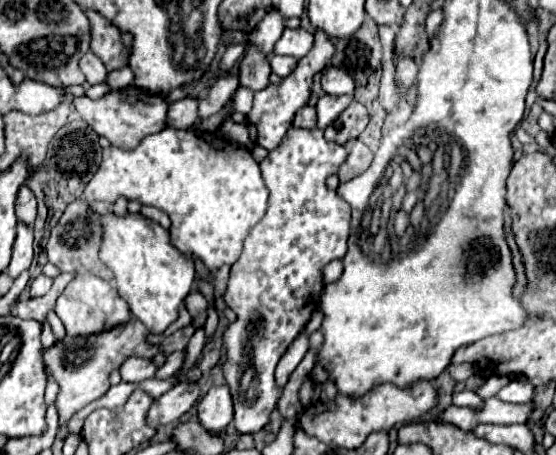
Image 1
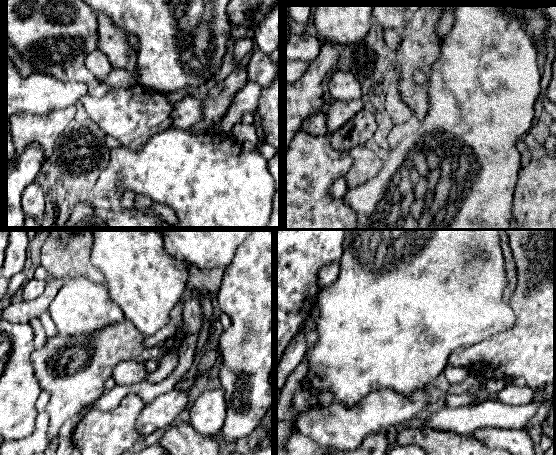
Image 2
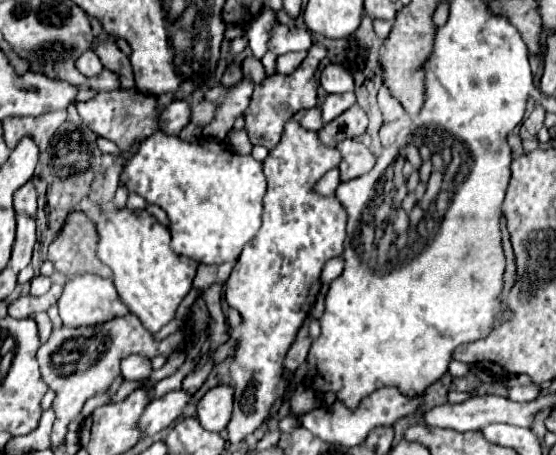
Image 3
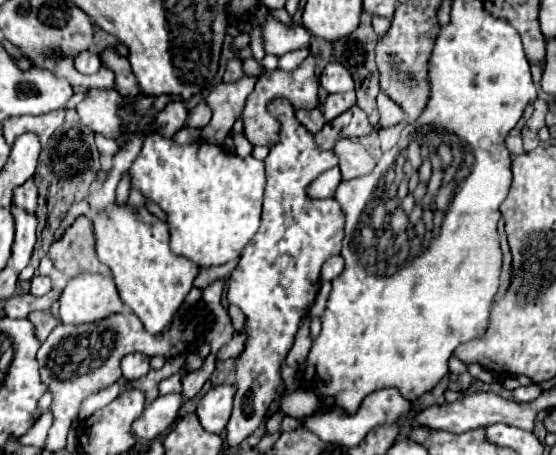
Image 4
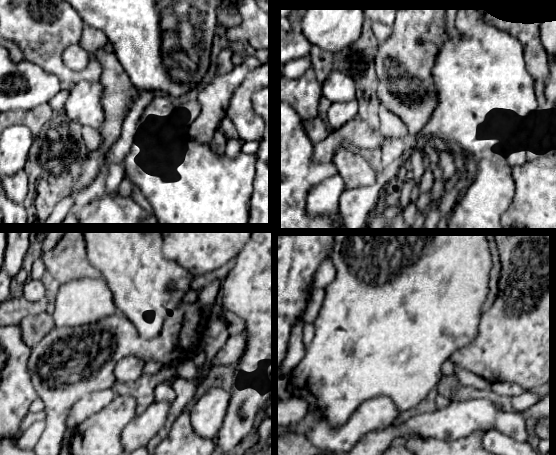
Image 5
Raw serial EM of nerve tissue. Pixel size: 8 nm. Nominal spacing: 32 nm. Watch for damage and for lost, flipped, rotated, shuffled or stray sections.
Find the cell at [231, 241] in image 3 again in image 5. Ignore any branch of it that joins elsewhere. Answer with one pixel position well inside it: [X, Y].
[202, 199]

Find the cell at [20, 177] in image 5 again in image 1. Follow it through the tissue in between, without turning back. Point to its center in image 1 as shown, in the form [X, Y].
[26, 205]

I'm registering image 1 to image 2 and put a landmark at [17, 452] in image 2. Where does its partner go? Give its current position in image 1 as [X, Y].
[24, 448]

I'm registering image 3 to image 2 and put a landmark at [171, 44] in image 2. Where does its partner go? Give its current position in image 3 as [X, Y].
[164, 46]

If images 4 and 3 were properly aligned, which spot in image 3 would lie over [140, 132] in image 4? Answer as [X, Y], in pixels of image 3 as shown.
[140, 132]

